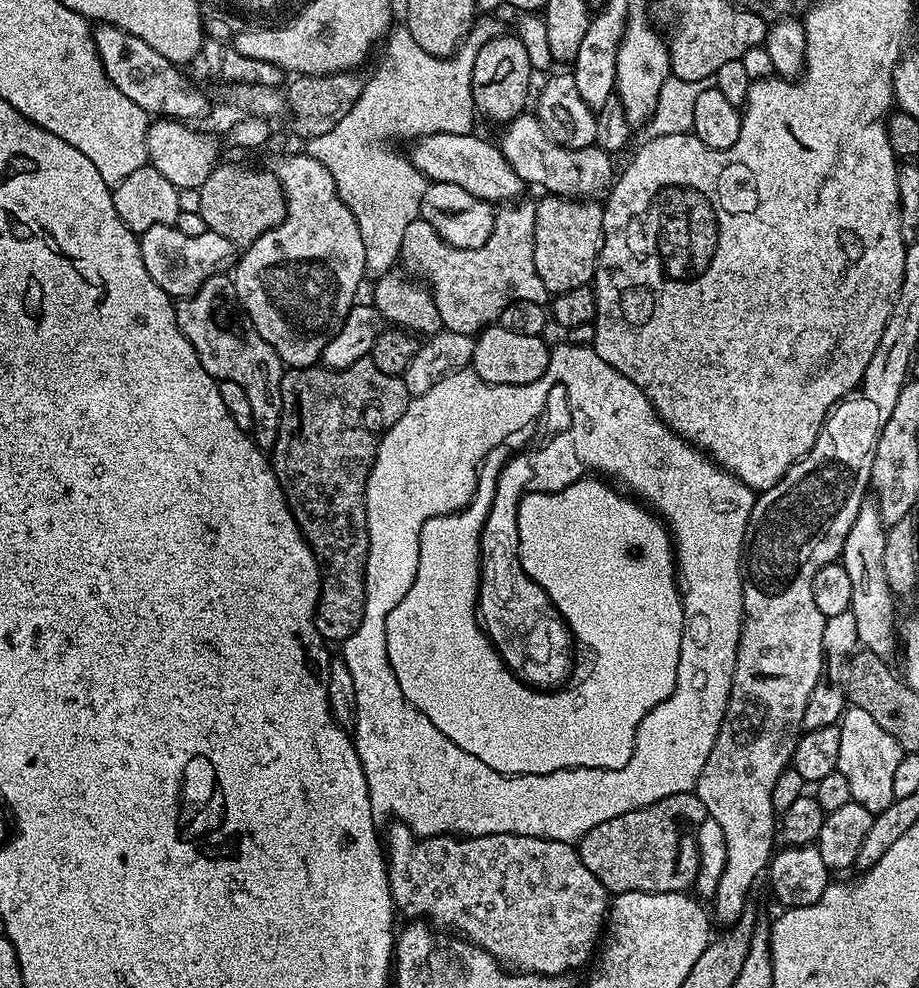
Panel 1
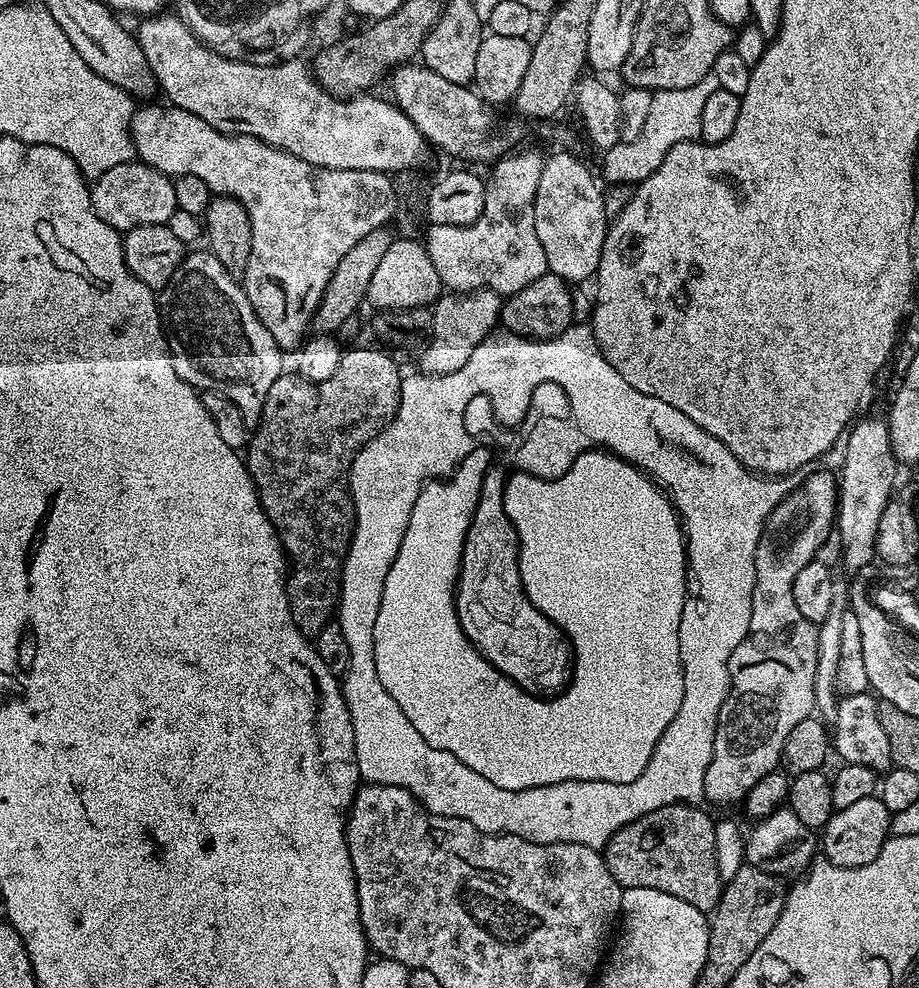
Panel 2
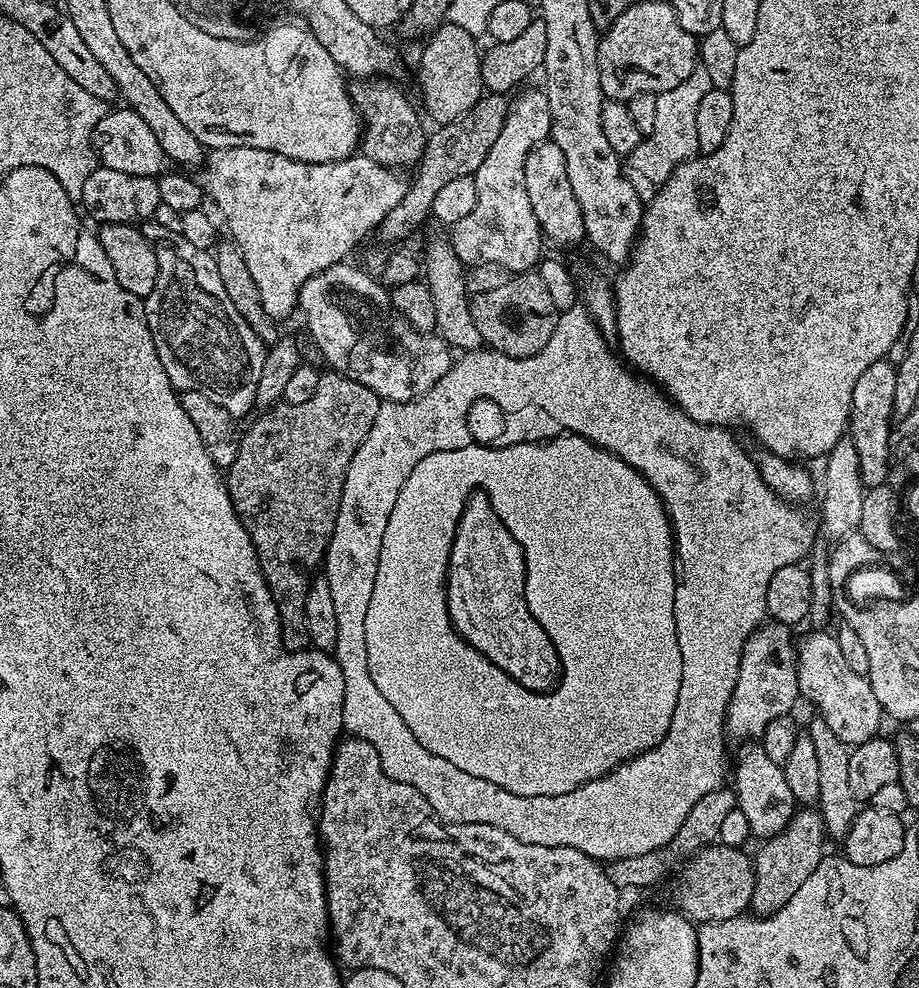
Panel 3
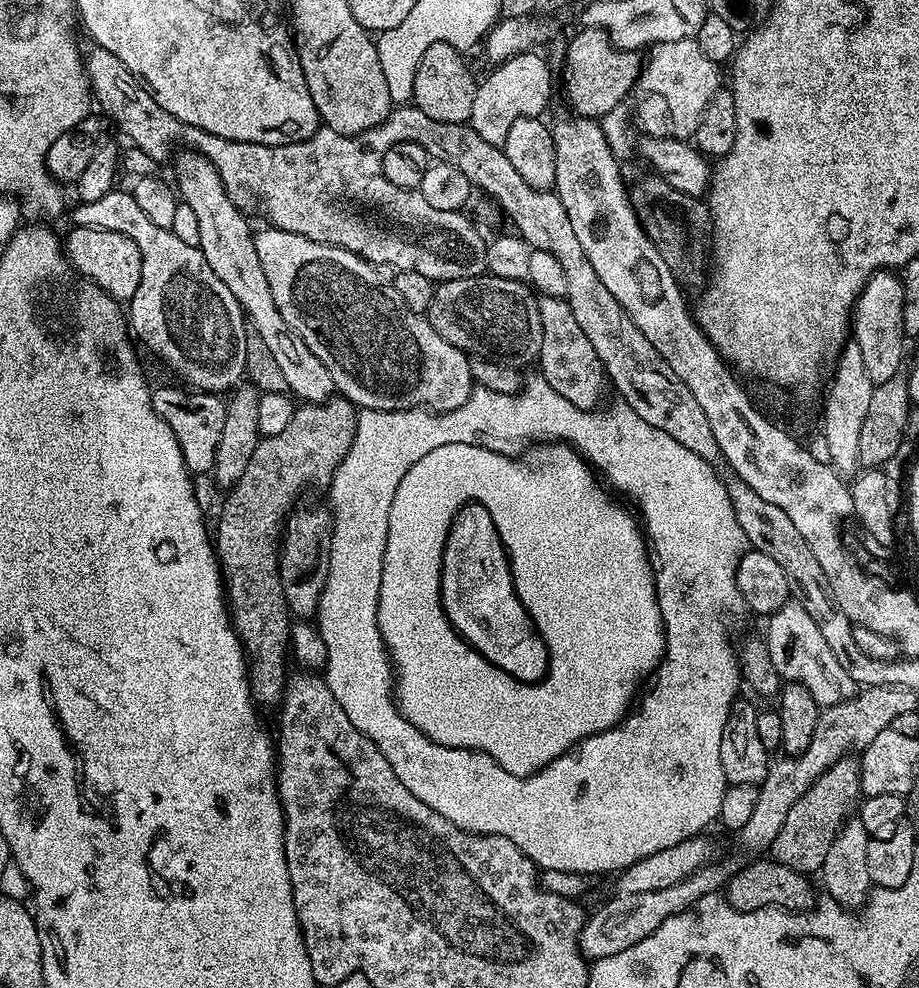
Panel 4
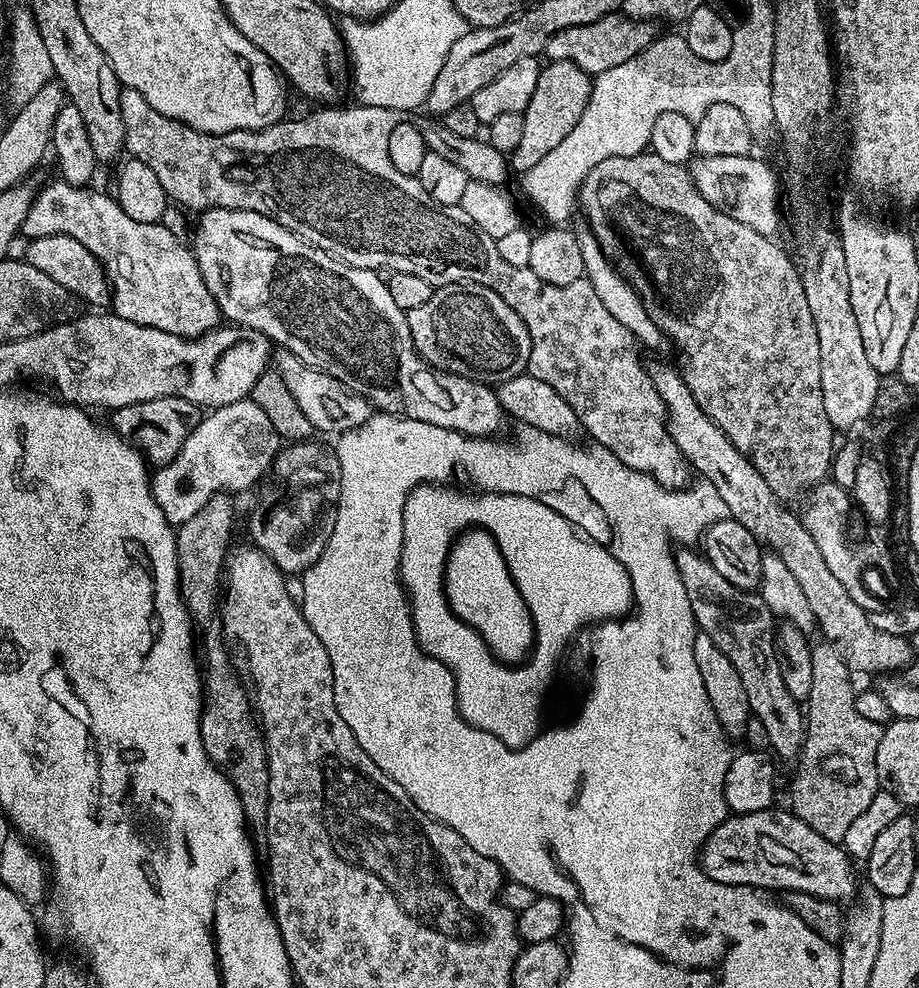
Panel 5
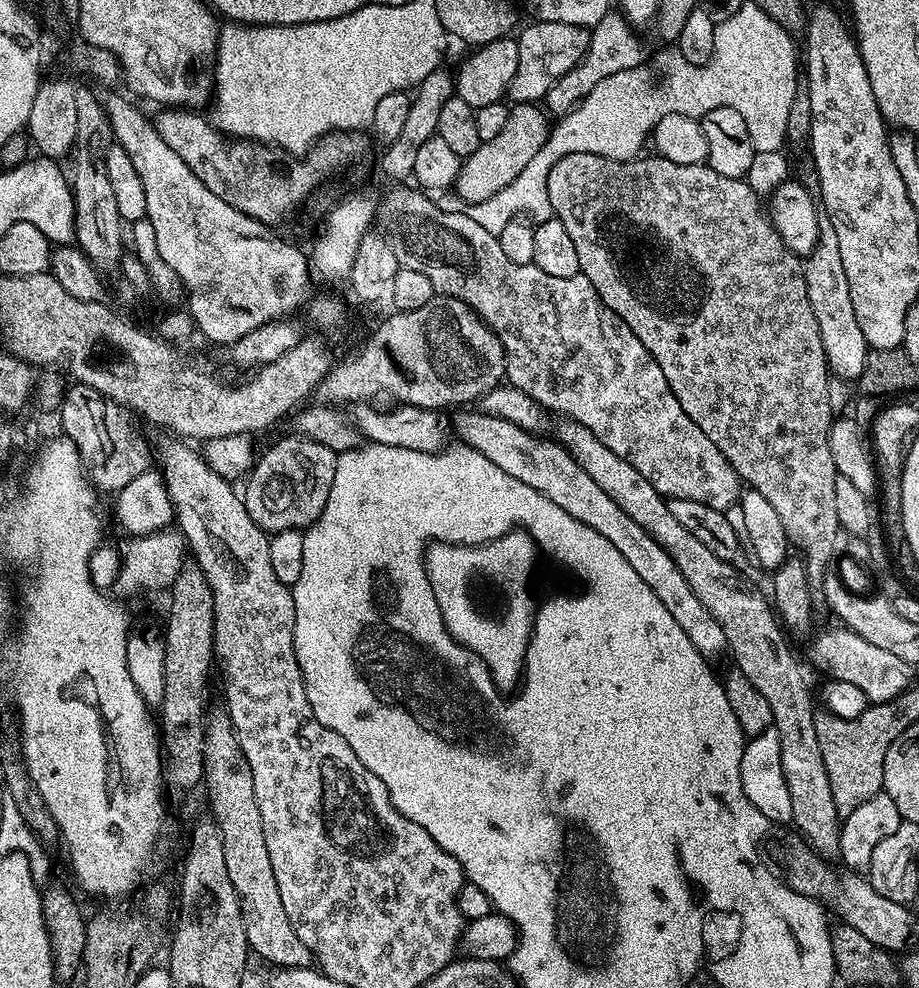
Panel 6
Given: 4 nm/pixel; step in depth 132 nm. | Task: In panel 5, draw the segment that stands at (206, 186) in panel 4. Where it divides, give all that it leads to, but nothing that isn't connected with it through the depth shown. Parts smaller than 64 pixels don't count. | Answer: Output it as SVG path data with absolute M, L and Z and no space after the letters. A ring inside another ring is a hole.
M277 347L270 360L274 365L274 371L282 378L282 382L286 382L287 388L290 389L290 395L294 397L294 402L298 402L302 414L306 414L306 418L310 418L313 429L317 433L349 432L362 426L362 422L366 422L373 416L374 409L369 400L362 398L356 392L350 392L346 385L338 382L338 378L302 362L290 350Z

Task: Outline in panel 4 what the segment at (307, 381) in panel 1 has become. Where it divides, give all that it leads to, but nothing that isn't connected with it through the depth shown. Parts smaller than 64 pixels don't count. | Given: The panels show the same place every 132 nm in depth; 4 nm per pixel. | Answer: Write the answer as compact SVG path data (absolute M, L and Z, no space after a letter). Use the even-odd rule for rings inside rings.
M336 394L323 404L305 403L292 413L289 424L279 434L266 436L250 454L246 470L236 485L227 489L224 509L220 521L214 524L214 547L220 562L220 574L224 578L224 591L232 617L232 626L240 636L248 662L248 684L252 688L252 699L257 705L281 703L286 677L289 675L291 628L294 617L288 611L286 594L280 581L280 554L278 545L282 539L282 529L307 484L331 485L332 476L338 470L342 458L350 450L356 433L356 405Z

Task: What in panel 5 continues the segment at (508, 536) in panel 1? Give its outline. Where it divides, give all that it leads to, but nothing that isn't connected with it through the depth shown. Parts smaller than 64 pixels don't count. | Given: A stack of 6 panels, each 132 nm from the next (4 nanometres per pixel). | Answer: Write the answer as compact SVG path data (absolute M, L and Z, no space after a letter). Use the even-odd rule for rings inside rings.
M471 522L452 530L450 574L446 574L446 610L452 620L468 628L482 642L488 658L500 670L522 672L536 662L536 648L540 644L538 624L506 583L501 545L494 530L473 526Z

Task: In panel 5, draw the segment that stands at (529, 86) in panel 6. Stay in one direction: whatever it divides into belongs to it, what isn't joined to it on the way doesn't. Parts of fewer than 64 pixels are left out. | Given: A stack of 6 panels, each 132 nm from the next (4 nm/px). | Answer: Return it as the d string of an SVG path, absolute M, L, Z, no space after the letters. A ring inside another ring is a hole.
M620 14L604 16L598 22L590 22L586 26L574 26L554 34L545 45L543 55L549 61L569 60L577 64L583 72L599 74L606 70L614 70L614 66L622 66L630 58L634 58L652 41L657 39L657 26L651 19L637 20L625 18Z

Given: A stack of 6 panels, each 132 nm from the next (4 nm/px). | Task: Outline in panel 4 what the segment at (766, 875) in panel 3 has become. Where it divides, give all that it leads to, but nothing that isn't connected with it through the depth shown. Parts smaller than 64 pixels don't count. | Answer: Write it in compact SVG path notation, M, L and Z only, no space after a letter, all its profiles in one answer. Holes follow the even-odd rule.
M843 755L840 760L830 765L791 807L781 832L774 838L770 849L771 859L795 872L819 873L826 862L826 853L829 852L830 846L834 846L834 838L840 825L845 824L857 811L861 796L860 761L851 755Z

